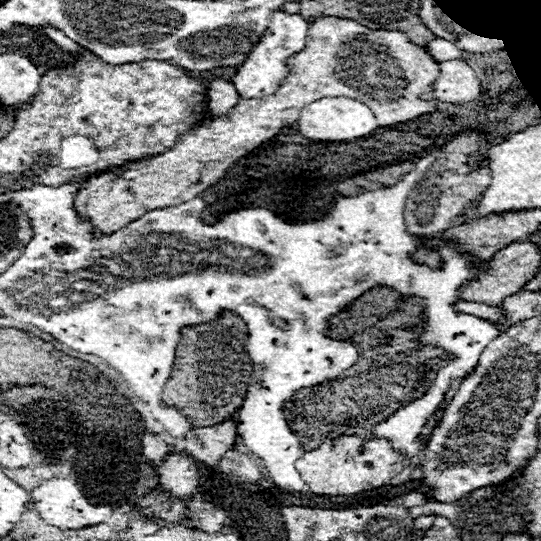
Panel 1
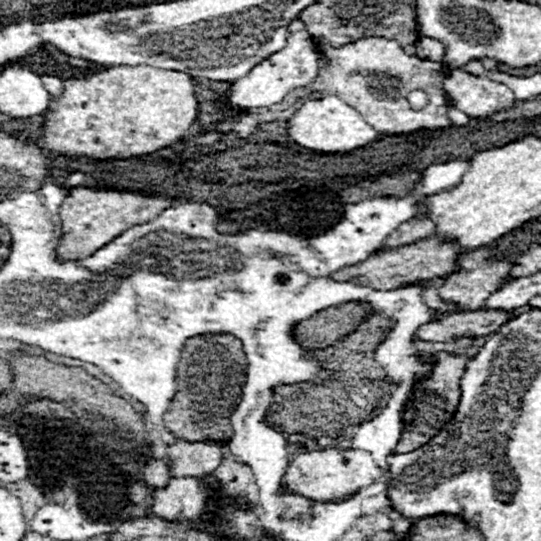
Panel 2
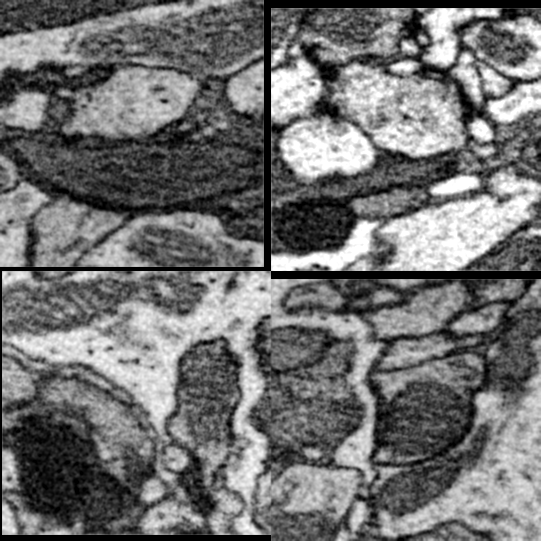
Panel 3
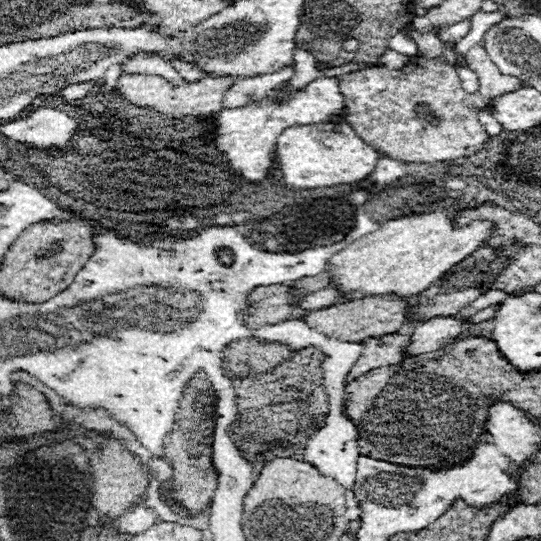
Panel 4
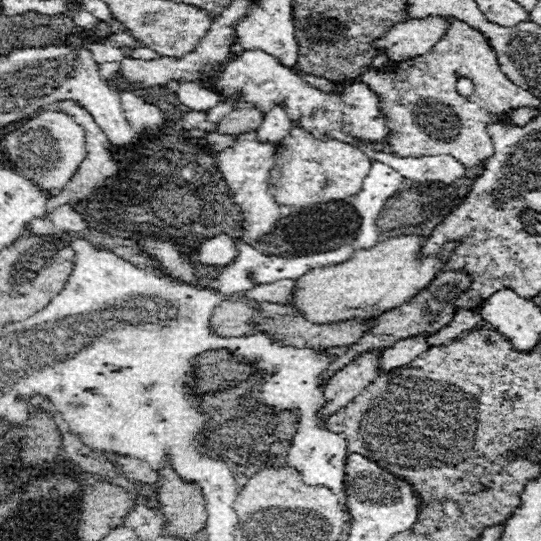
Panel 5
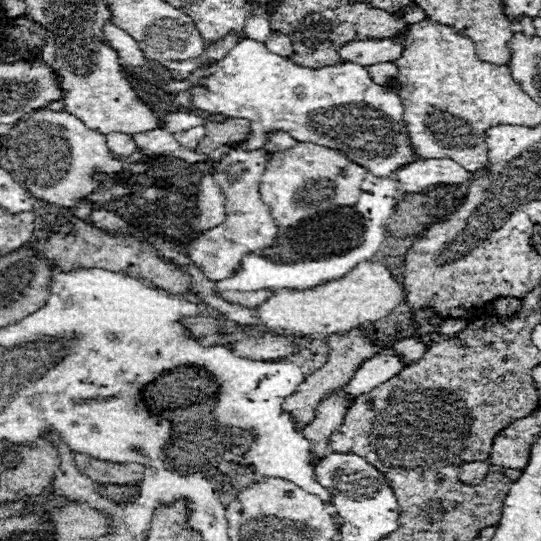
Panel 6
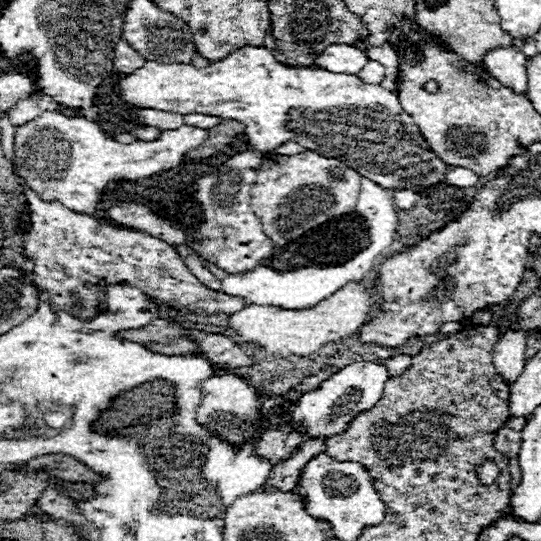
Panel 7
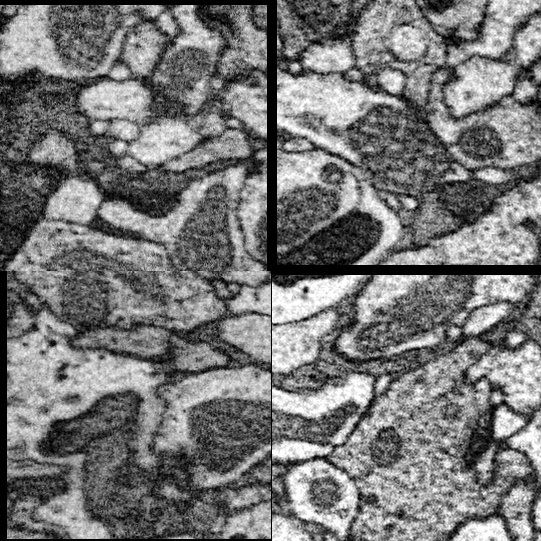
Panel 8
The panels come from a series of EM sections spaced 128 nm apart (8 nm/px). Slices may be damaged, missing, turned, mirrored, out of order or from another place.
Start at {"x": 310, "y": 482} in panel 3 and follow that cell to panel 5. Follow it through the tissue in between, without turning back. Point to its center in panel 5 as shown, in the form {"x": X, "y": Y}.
{"x": 284, "y": 527}

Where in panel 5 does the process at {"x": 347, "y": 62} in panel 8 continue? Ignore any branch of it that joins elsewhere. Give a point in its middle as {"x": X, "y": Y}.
{"x": 416, "y": 37}

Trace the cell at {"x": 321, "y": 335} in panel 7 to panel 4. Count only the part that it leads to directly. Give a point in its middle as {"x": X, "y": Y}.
{"x": 403, "y": 259}

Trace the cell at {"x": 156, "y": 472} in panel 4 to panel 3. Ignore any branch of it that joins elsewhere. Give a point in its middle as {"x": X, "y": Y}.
{"x": 176, "y": 459}

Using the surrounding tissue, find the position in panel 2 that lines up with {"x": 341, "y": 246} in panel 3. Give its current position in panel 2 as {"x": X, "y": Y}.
{"x": 341, "y": 239}

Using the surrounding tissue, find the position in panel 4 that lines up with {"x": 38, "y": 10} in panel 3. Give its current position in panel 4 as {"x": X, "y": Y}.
{"x": 45, "y": 14}

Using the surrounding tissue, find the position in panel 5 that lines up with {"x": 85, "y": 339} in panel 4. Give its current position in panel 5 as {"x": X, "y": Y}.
{"x": 85, "y": 339}

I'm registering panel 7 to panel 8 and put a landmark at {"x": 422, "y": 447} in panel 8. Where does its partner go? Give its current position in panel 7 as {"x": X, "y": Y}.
{"x": 421, "y": 443}

